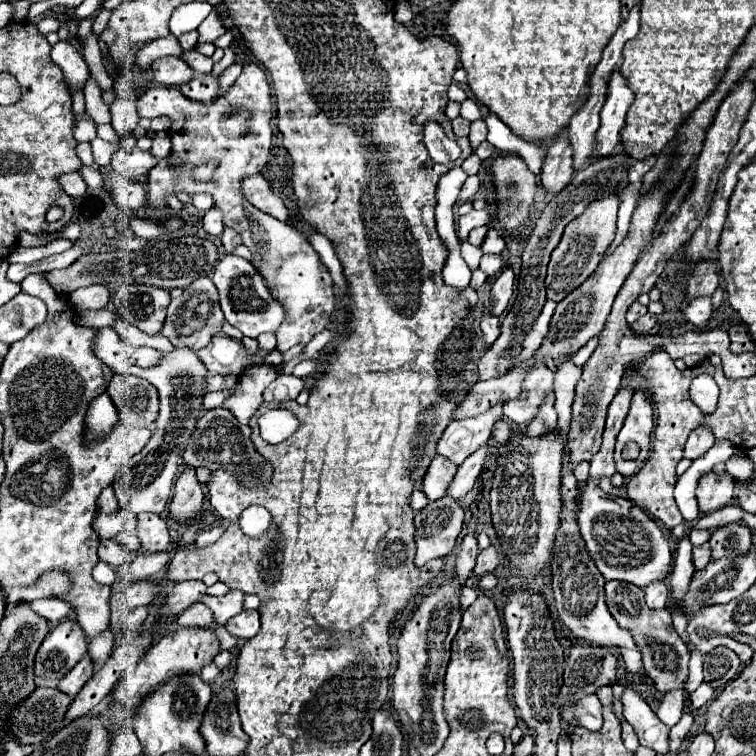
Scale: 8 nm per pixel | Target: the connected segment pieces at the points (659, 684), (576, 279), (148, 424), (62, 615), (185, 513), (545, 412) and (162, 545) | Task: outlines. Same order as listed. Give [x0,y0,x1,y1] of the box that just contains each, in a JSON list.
[[605,581,689,693],[545,195,621,303],[107,373,159,433],[29,597,71,623],[169,469,203,523],[525,393,557,435],[135,513,171,553]]

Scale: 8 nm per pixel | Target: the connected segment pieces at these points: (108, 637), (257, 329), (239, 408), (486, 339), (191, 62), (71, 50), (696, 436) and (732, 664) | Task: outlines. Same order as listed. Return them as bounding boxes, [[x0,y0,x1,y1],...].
[[89,625,115,667],[213,255,283,339],[223,364,278,419],[481,311,501,349],[181,49,213,73],[51,39,89,95],[685,427,715,459],[703,647,741,689]]

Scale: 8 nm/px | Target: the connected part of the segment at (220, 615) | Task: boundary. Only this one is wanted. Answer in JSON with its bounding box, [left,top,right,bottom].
[201,591,243,625]

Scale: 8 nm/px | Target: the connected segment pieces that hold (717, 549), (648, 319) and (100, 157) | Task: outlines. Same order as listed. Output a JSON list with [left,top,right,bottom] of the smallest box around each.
[[709,521,751,559],[629,313,657,335],[91,137,119,167]]

